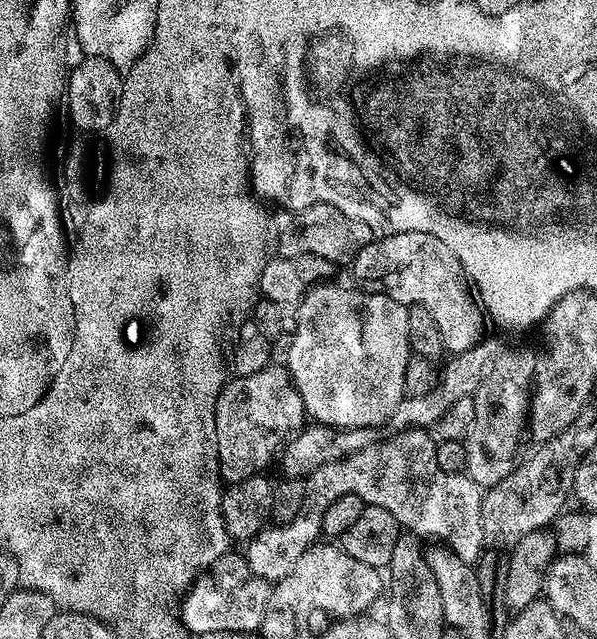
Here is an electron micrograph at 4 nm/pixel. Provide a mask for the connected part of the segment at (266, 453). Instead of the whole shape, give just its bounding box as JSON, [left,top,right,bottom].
[213,365,305,485]

